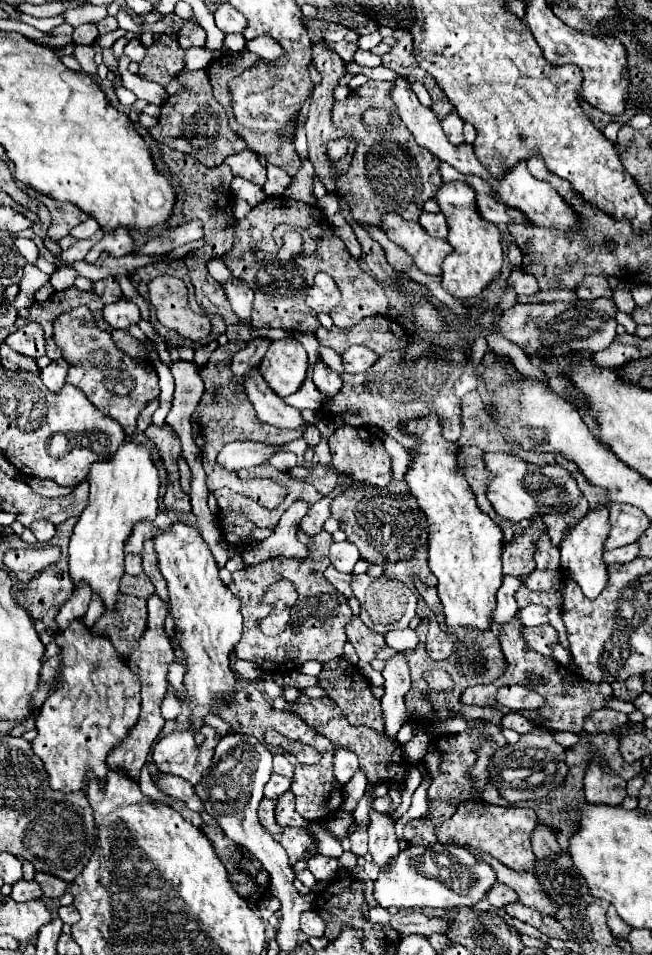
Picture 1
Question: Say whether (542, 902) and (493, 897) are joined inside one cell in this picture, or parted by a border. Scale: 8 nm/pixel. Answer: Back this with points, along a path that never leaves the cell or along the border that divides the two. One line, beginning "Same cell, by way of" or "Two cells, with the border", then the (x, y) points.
Two cells, with the border (497, 882), (503, 883), (504, 885), (508, 885), (508, 887), (514, 889), (514, 891), (516, 891), (516, 893), (519, 895), (519, 902)

